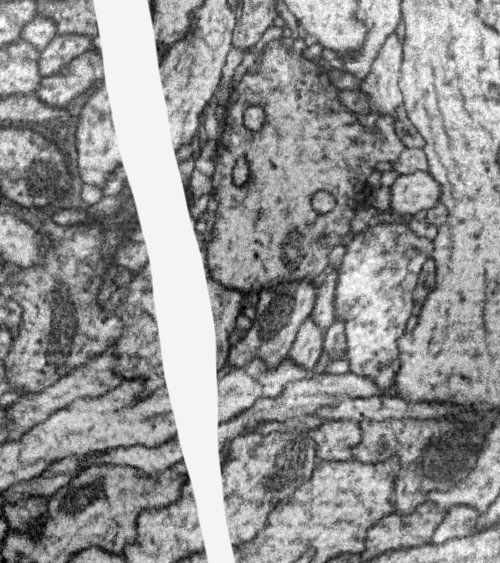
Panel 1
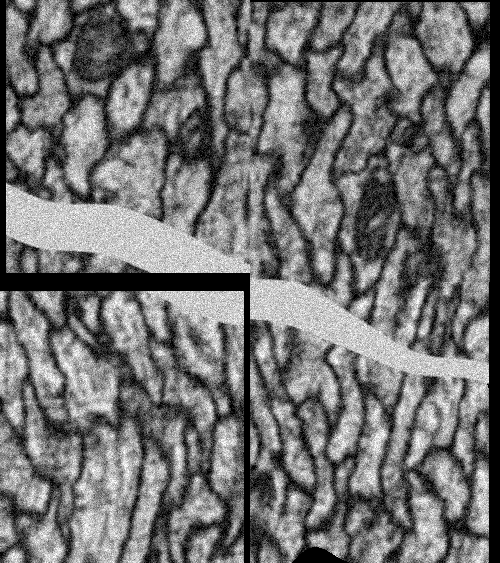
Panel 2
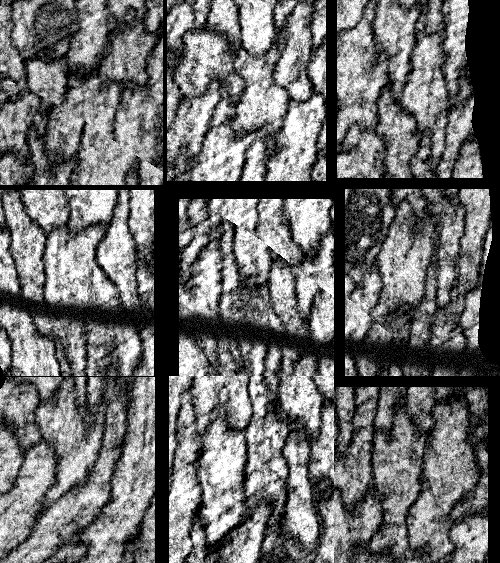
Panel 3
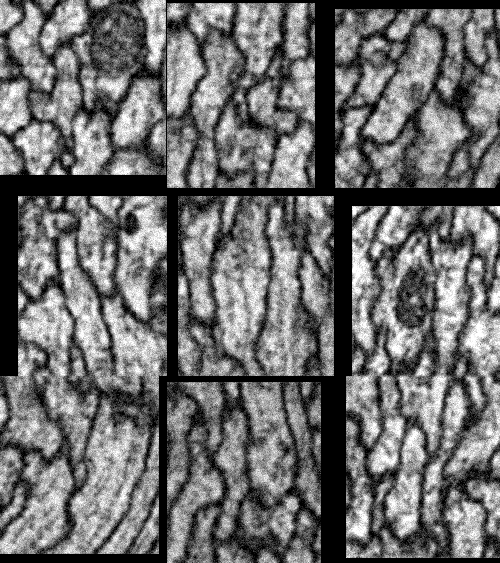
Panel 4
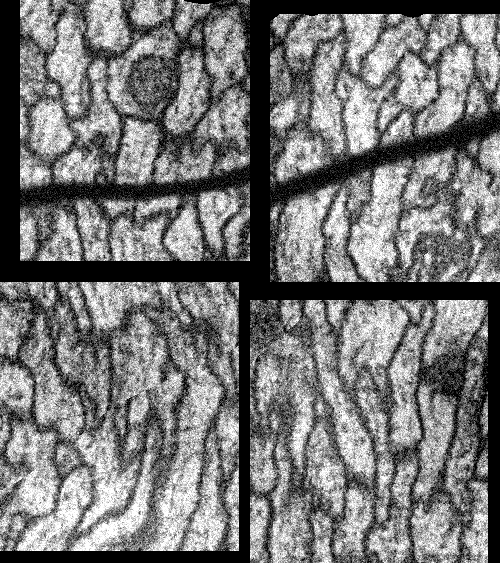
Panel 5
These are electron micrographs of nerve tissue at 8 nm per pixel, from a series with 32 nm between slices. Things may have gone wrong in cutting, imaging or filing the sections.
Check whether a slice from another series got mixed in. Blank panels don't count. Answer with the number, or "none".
1

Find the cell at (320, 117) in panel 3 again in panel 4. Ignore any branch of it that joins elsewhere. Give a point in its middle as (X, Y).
(358, 286)

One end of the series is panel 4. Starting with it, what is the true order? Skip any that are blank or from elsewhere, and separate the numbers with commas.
4, 2, 5, 3

